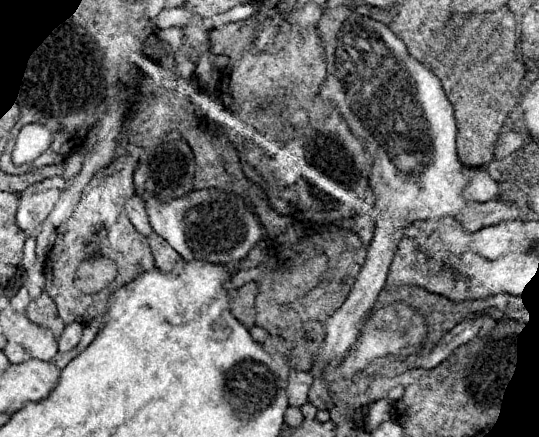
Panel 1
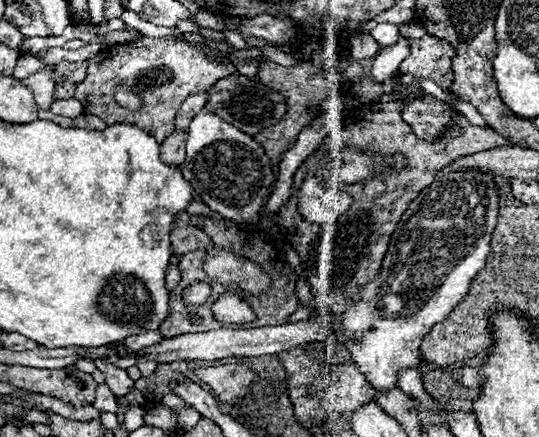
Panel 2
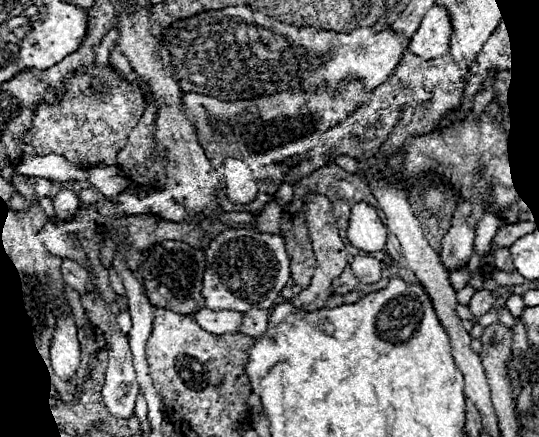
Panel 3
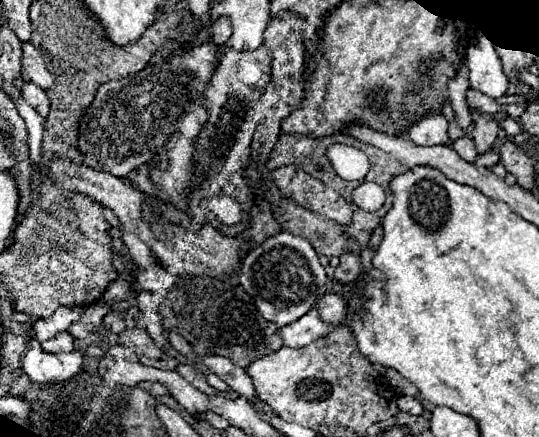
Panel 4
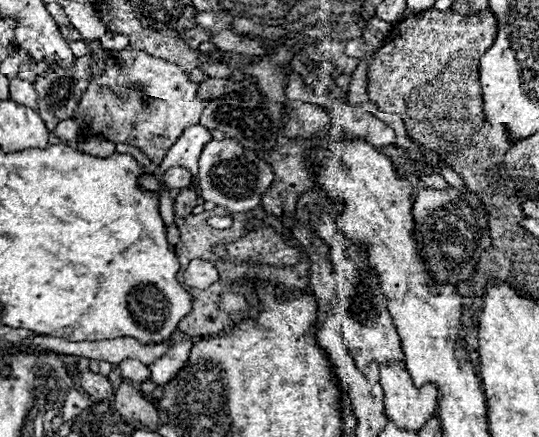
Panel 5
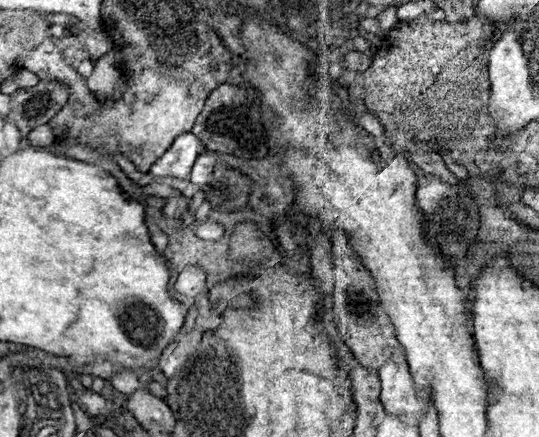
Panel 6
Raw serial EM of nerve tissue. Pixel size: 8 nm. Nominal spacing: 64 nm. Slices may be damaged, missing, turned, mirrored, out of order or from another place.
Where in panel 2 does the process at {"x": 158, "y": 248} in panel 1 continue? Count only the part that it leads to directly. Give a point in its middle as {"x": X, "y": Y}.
{"x": 173, "y": 150}

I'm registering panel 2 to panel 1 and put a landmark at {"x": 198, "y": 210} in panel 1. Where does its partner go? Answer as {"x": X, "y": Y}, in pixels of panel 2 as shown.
{"x": 232, "y": 149}

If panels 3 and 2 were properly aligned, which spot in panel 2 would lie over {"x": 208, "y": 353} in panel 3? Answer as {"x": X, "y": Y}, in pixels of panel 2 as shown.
{"x": 159, "y": 101}

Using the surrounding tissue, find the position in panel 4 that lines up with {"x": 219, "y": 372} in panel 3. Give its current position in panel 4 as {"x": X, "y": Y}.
{"x": 334, "y": 373}

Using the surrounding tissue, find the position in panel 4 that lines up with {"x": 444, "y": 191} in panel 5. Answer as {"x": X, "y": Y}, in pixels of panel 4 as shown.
{"x": 109, "y": 161}

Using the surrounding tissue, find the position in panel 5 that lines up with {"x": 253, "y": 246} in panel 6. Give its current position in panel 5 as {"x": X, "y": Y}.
{"x": 264, "y": 234}

